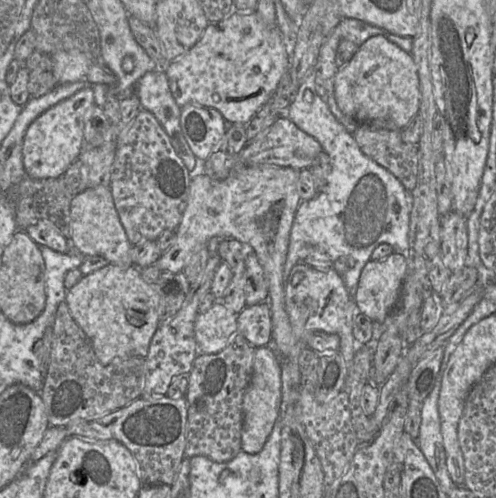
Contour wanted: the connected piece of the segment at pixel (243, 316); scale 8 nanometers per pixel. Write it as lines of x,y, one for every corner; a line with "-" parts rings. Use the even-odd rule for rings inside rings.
268,301
246,306
237,315
237,333
253,347
272,346
272,318

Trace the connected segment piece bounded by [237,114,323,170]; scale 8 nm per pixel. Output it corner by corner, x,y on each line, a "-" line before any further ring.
282,114
269,128
248,142
240,153
237,165
264,164
303,170
311,167
313,160
321,151
322,146
314,137
299,129
286,114

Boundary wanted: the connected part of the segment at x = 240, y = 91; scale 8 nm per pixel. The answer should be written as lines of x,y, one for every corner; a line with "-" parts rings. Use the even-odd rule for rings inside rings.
255,11
248,15
235,12
220,21
209,23
198,42
185,54
167,62
165,68
165,74
168,78
171,93
180,108
184,107
186,104
215,108
222,114
225,120
232,123
243,124
251,122
252,118
257,114
261,107
271,100
281,77
287,71
289,71
289,58
285,51
282,36
277,25
266,25

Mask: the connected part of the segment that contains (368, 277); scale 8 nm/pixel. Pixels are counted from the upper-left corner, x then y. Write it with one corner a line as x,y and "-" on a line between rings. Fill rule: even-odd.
393,252
385,259
370,260
363,268
354,300
358,312
365,314
375,324
381,324
396,306
400,292
408,274
406,253

